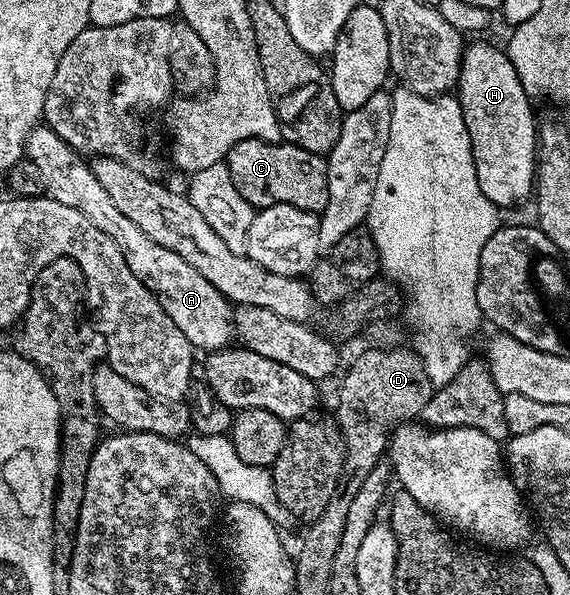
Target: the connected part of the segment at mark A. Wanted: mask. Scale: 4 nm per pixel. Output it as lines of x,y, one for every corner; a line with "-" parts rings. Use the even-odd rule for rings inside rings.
39,124
28,136
25,157
36,164
45,197
60,200
60,204
68,204
68,208
76,208
76,212
84,212
84,216
88,216
88,220
92,220
104,236
116,240
116,248
120,248
128,268
132,268
132,276
136,276
136,280
140,280
157,296
164,312
171,317
176,328
188,337
192,347
209,352
231,345
236,334
231,303
204,276
200,276
188,260
176,256
176,252
168,252
168,248
144,236
144,232
140,232
140,228
136,228
136,224
132,224
132,220
128,220
128,216
112,204
100,180
96,180
93,165
85,162
79,151
73,150
51,126

